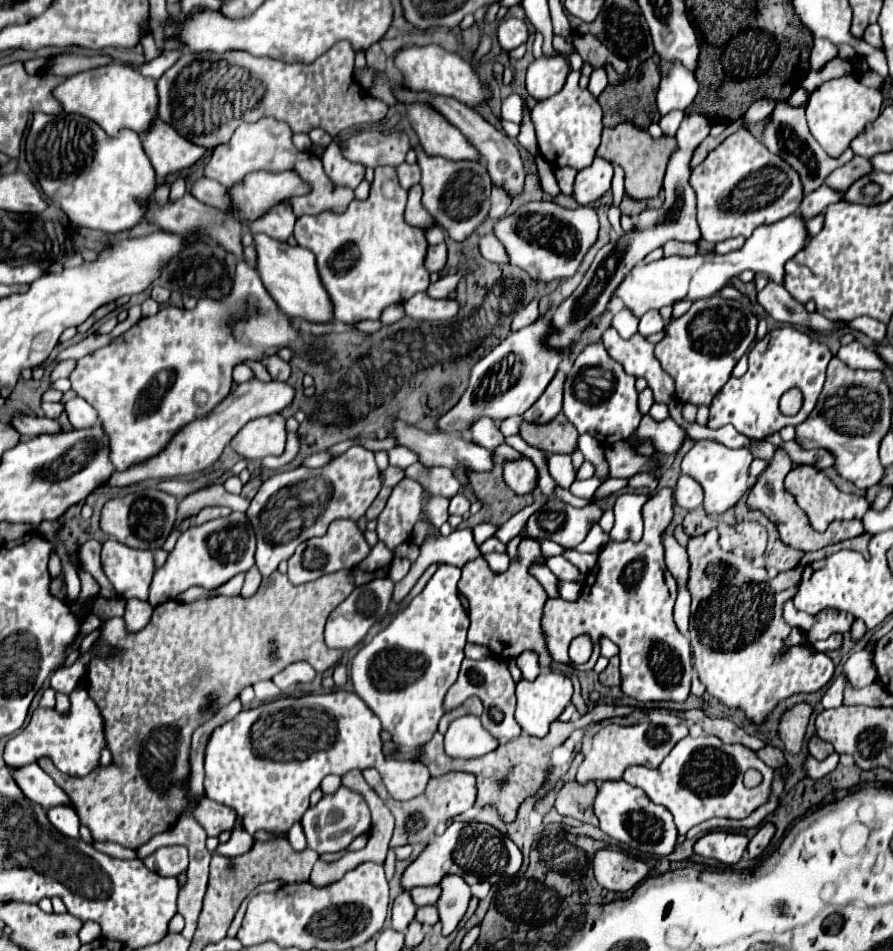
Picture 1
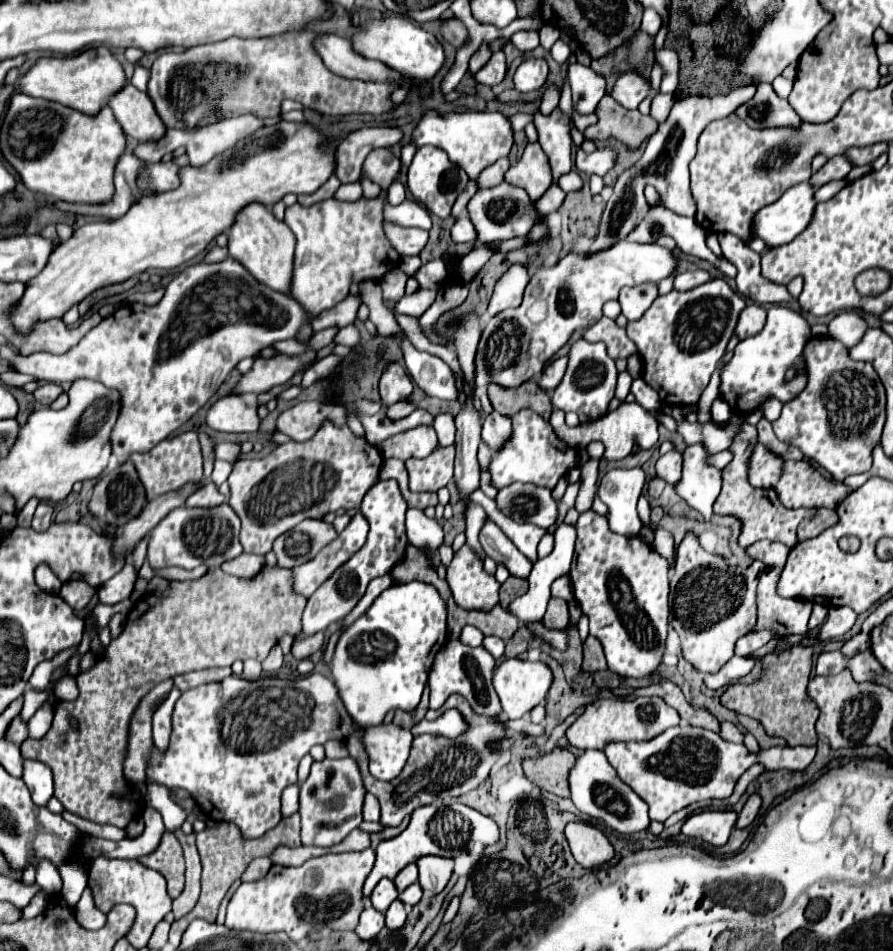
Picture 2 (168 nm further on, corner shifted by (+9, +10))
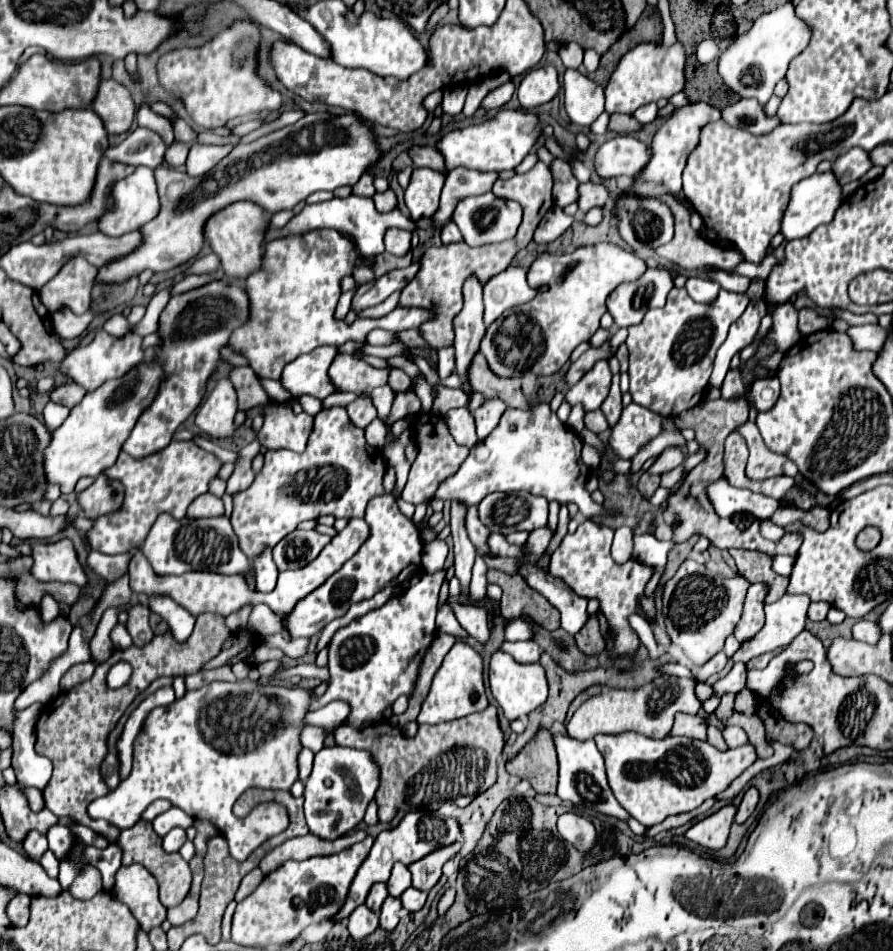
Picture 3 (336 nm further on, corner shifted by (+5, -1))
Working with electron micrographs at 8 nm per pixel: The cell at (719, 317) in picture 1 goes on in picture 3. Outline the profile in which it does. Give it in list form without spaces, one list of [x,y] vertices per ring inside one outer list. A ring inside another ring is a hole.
[[[673,287],[667,305],[651,309],[639,325],[629,327],[629,377],[633,403],[647,407],[663,417],[679,413],[701,403],[707,389],[717,349],[727,339],[731,323],[735,323],[749,305],[749,297],[721,289],[713,305],[697,305],[685,289]]]

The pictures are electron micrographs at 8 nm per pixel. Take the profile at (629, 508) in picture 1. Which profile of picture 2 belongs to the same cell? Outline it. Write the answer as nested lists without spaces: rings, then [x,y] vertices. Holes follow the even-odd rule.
[[[641,468],[609,470],[599,484],[599,498],[609,506],[609,526],[623,536],[637,536],[641,520],[637,516],[637,498],[645,486]]]

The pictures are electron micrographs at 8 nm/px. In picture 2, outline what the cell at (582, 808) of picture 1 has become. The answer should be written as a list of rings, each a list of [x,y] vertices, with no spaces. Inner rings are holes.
[[[555,746],[549,754],[523,760],[523,772],[527,778],[531,778],[541,790],[563,798],[569,796],[569,766],[573,766],[573,752],[559,746]]]

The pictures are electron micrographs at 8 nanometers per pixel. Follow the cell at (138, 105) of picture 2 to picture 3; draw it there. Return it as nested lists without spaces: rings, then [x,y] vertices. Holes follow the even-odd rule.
[[[109,79],[101,81],[99,93],[93,101],[93,109],[101,115],[107,131],[111,135],[129,133],[135,121],[135,101],[121,83]]]

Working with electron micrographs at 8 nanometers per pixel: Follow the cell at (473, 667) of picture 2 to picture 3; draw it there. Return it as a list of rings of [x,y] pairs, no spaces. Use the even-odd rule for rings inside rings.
[[[457,641],[451,651],[447,653],[447,657],[443,659],[439,671],[435,673],[431,691],[421,707],[421,713],[417,717],[417,723],[443,723],[443,721],[451,721],[457,717],[465,717],[471,715],[475,711],[483,711],[487,709],[489,701],[485,695],[485,685],[483,685],[483,657],[467,643]]]

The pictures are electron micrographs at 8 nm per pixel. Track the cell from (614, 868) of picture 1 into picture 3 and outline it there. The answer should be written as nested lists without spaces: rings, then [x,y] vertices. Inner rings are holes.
[[[565,813],[559,817],[557,827],[559,827],[561,837],[569,841],[581,855],[585,857],[591,855],[593,847],[597,845],[597,829],[593,827],[593,823],[587,817]]]

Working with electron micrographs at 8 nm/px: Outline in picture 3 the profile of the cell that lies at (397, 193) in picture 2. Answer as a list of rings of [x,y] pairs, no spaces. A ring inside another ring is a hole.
[[[387,189],[385,193],[377,193],[373,197],[373,201],[375,201],[377,211],[381,211],[381,213],[389,213],[389,211],[397,209],[397,195],[393,189]]]

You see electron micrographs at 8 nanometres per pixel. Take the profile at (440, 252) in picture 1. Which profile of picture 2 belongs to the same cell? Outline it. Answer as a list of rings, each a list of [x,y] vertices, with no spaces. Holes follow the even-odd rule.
[[[383,220],[385,236],[401,256],[417,256],[427,244],[427,232],[421,228],[405,228]]]

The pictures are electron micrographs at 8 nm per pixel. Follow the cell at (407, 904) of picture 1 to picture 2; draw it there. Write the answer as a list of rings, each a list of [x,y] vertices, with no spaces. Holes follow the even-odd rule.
[[[389,878],[379,880],[379,884],[375,886],[375,890],[371,892],[371,904],[379,910],[385,912],[389,908],[389,902],[393,902],[393,898],[397,898],[397,890],[393,886],[393,882]]]

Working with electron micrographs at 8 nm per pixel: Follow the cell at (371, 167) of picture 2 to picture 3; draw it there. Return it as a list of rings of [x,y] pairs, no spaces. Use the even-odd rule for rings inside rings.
[[[365,171],[361,175],[361,179],[353,185],[353,193],[361,195],[361,197],[373,197],[375,195],[375,187],[373,187],[373,179],[375,175],[371,171]]]

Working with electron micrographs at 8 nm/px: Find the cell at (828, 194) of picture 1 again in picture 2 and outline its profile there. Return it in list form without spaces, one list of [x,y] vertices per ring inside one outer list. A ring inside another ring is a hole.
[[[839,154],[835,158],[827,160],[827,164],[819,172],[815,172],[809,182],[811,182],[811,186],[819,188],[819,186],[823,186],[829,180],[841,180],[841,178],[845,178],[851,172],[851,168],[853,168],[851,160],[845,154]]]

